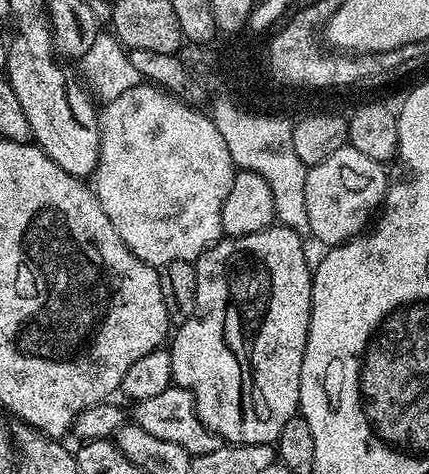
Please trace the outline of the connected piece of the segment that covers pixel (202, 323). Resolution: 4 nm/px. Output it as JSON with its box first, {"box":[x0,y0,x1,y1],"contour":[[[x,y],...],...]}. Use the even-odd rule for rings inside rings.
{"box":[168,226,312,444],"contour":[[[271,226],[256,234],[247,236],[231,236],[211,244],[194,264],[196,270],[196,306],[192,314],[183,324],[173,329],[172,339],[168,344],[170,369],[174,375],[173,383],[188,392],[188,386],[196,388],[194,404],[200,404],[199,418],[208,430],[218,436],[219,441],[228,444],[270,444],[277,441],[280,430],[284,430],[284,422],[288,422],[299,411],[300,370],[306,349],[306,339],[310,329],[310,281],[312,279],[311,261],[306,261],[306,248],[302,245],[303,237],[291,228]],[[226,292],[274,292],[274,300],[270,300],[270,316],[266,316],[266,324],[262,324],[262,336],[258,336],[258,344],[254,344],[254,364],[250,364],[250,376],[246,376],[246,409],[238,409],[238,364],[226,356],[226,344],[222,344],[222,304],[226,304]],[[200,354],[206,354],[208,364],[212,364],[214,372],[208,372],[208,378],[200,388]],[[224,372],[226,396],[220,404],[220,412],[216,416],[216,374]]]}

